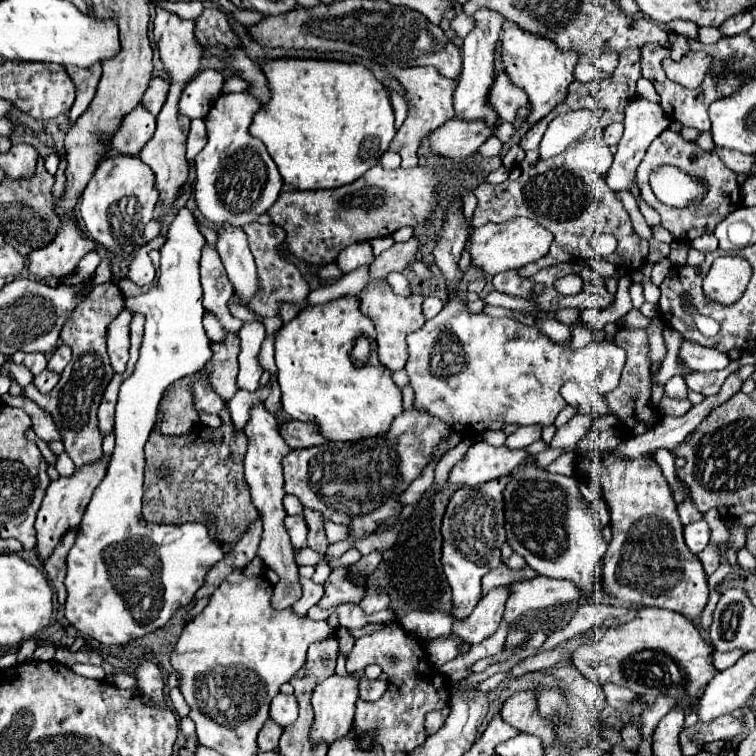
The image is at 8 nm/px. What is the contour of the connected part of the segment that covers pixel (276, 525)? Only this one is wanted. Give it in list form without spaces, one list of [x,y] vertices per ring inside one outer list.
[[[258,402],[250,408],[250,418],[244,426],[244,432],[248,436],[248,452],[244,458],[244,476],[246,484],[250,486],[250,498],[258,510],[258,516],[262,520],[262,540],[258,546],[258,558],[262,564],[270,570],[274,570],[280,578],[280,582],[274,586],[274,596],[272,596],[272,606],[276,610],[290,608],[298,598],[302,596],[300,582],[298,582],[298,570],[294,562],[294,552],[290,546],[290,536],[284,526],[284,518],[288,516],[282,498],[284,498],[284,480],[282,480],[282,458],[290,452],[286,442],[280,438],[278,432],[278,420],[274,414],[270,414],[264,406],[264,402]]]

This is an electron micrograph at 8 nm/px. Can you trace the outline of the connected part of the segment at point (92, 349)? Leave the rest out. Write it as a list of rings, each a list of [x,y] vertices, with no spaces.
[[[104,282],[96,286],[88,300],[84,300],[70,316],[70,320],[64,324],[60,338],[66,346],[72,348],[72,360],[66,366],[66,370],[60,376],[58,386],[50,394],[36,392],[34,384],[28,384],[24,388],[24,394],[34,400],[46,414],[52,416],[62,442],[66,446],[68,456],[76,466],[84,466],[88,462],[94,462],[102,456],[102,432],[98,430],[98,402],[102,402],[102,394],[114,376],[114,370],[110,366],[110,358],[106,352],[106,330],[108,324],[116,318],[118,312],[124,308],[124,296],[118,290],[114,282]]]

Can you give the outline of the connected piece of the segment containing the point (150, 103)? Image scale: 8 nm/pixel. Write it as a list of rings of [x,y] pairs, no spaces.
[[[152,78],[148,90],[142,96],[142,104],[148,112],[152,112],[154,116],[160,112],[160,108],[166,102],[166,90],[170,88],[170,82],[164,78]]]

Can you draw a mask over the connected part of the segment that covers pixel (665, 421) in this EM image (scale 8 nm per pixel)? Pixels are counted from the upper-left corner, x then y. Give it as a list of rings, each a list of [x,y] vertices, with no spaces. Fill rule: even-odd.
[[[730,374],[726,378],[722,390],[716,396],[710,396],[704,402],[692,406],[686,416],[680,416],[680,418],[666,416],[666,418],[662,418],[654,428],[646,430],[644,434],[628,438],[628,440],[622,440],[616,446],[614,452],[622,454],[626,458],[636,458],[636,456],[646,454],[646,452],[656,452],[658,448],[680,446],[684,442],[684,438],[710,414],[710,410],[720,406],[730,396],[734,396],[734,392],[738,392],[740,386],[742,386],[742,382],[734,374]]]

